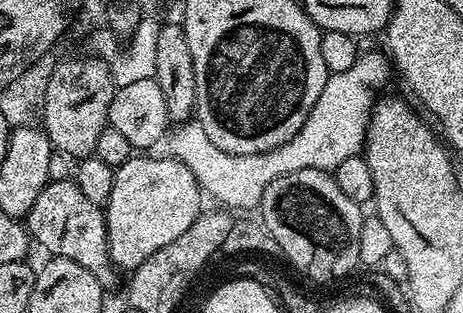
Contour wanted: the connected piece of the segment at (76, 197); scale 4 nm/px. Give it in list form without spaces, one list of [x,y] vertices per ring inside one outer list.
[[[51,180],[44,186],[26,217],[26,226],[29,236],[35,242],[37,240],[49,256],[70,259],[82,265],[96,277],[105,292],[110,293],[117,287],[119,272],[109,257],[103,208],[91,204],[75,180]]]

